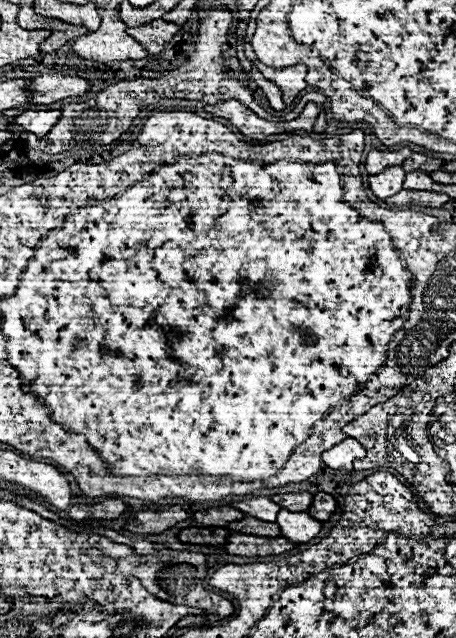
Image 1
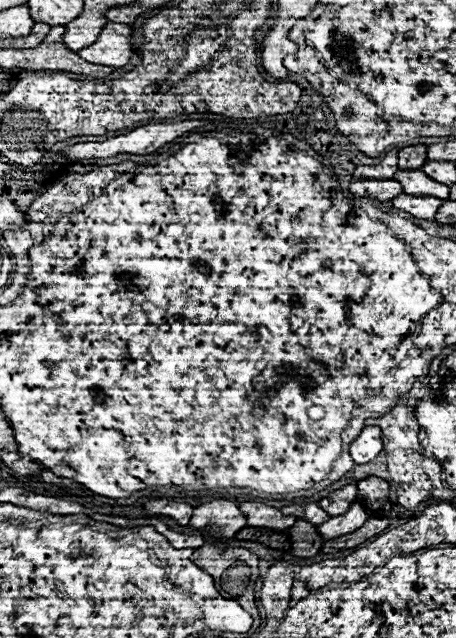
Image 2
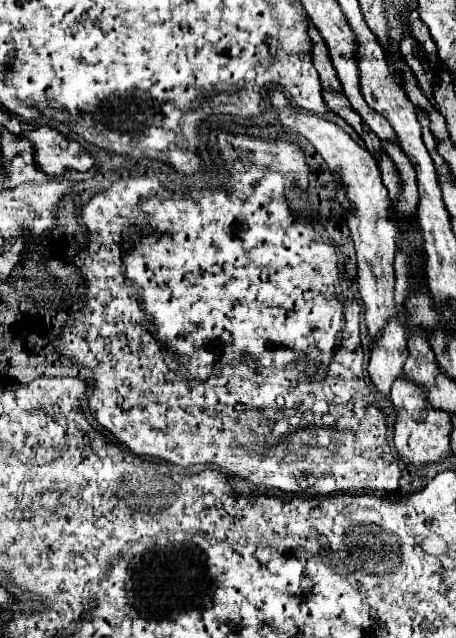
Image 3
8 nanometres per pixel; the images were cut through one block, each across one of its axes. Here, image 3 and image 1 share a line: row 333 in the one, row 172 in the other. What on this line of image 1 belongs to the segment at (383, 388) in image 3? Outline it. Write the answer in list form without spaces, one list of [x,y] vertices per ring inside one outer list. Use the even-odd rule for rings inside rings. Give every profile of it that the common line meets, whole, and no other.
[[[386,168],[386,172],[380,172],[376,176],[370,176],[370,188],[378,198],[390,198],[394,194],[398,194],[402,190],[402,182],[404,182],[404,170],[398,168]]]

